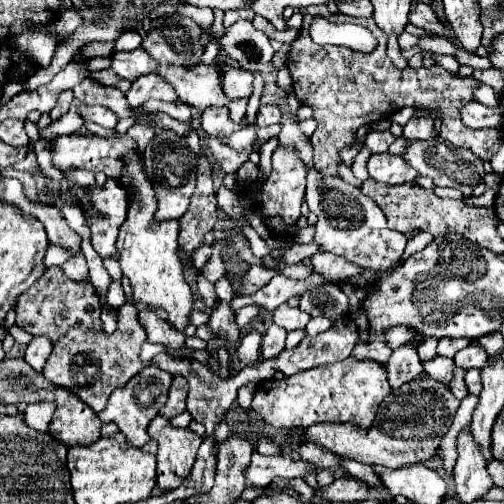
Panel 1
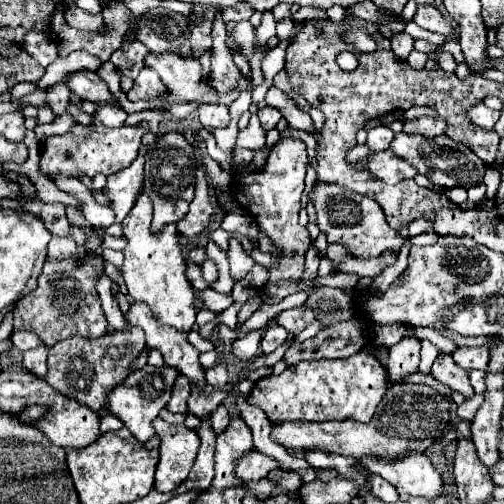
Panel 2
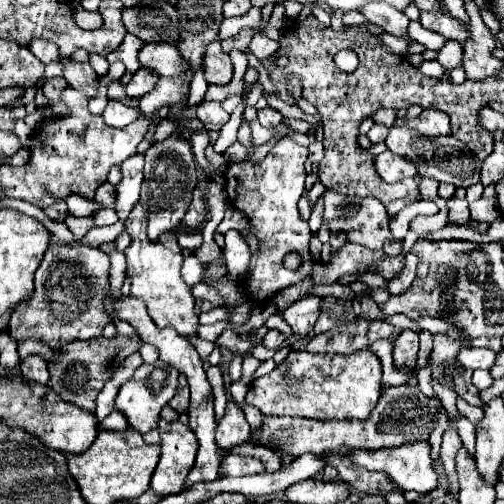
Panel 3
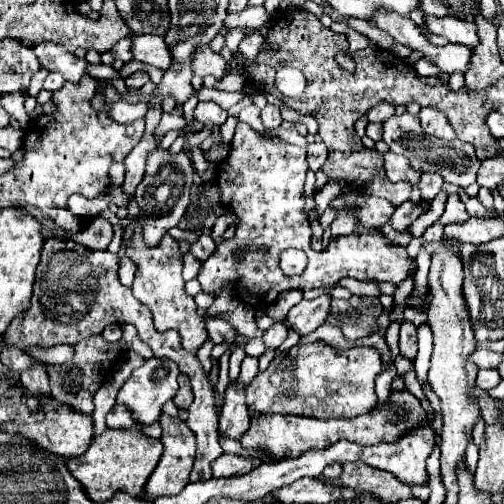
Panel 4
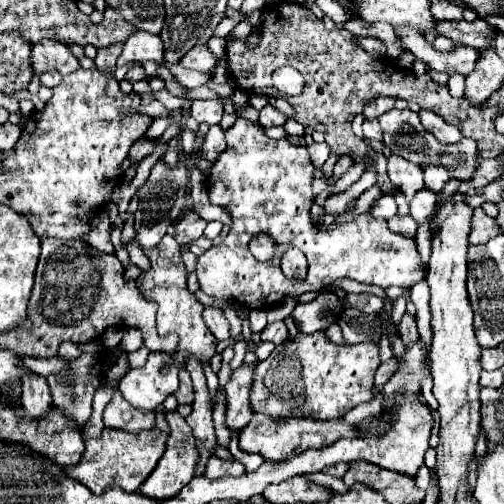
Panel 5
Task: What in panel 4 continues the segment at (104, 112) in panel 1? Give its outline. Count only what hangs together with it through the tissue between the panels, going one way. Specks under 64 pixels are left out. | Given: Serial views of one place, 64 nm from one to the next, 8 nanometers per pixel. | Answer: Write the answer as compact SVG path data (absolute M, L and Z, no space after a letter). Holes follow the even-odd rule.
M116 102L116 104L112 104L112 108L108 108L108 114L112 116L112 120L118 120L120 124L128 124L128 122L132 122L132 120L136 120L136 118L142 118L144 114L146 114L146 106L142 104L142 102L138 102L138 104L128 104L128 102Z

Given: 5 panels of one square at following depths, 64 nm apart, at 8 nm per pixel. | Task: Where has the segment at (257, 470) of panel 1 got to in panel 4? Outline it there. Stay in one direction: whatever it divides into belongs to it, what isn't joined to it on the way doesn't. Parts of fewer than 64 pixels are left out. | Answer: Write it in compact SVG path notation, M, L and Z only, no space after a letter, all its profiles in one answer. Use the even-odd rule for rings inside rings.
M222 454L218 460L212 462L212 472L216 478L220 476L242 476L250 470L254 470L256 464L250 458L240 458L234 454Z

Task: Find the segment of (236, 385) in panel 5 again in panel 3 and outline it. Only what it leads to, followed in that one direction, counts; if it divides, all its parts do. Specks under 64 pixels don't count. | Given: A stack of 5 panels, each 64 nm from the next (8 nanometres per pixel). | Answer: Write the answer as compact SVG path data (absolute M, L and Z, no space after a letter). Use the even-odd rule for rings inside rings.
M228 402L226 414L216 428L216 446L220 448L220 458L228 456L234 446L246 444L250 440L250 434L252 430L244 420L242 410L236 406L236 402Z

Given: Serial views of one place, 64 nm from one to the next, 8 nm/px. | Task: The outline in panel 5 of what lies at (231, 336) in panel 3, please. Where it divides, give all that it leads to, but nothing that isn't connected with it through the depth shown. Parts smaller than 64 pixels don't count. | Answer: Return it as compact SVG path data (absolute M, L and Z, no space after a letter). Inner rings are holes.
M204 308L202 318L216 340L228 340L230 338L230 324L228 324L228 320L220 308Z

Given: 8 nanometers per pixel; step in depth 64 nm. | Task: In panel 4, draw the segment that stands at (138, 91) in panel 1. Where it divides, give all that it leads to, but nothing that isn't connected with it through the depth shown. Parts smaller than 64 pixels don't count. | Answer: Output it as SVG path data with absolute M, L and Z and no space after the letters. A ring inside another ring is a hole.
M134 72L132 76L126 78L126 86L128 86L128 88L134 88L134 90L140 90L148 80L150 80L150 78L148 78L146 72Z

